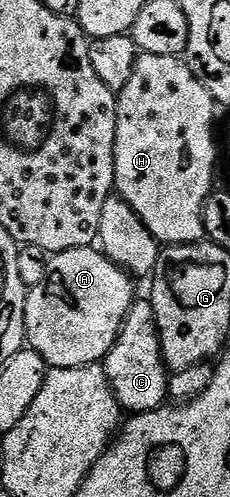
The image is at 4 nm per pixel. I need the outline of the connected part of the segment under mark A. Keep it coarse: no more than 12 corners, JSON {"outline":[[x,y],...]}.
{"outline":[[95,247],[57,252],[24,335],[54,368],[100,364],[138,293]]}

